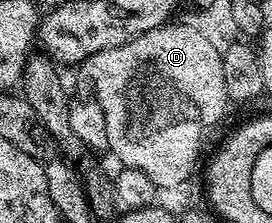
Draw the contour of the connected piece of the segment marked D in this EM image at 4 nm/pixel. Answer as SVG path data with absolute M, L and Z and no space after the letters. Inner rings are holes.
M174 25L144 32L119 47L96 52L84 62L86 74L94 85L93 97L104 112L109 153L115 154L123 167L139 169L157 183L178 182L187 170L200 162L206 133L225 116L228 107L222 50L214 47L213 40L204 31L194 26Z

